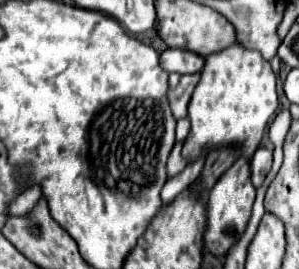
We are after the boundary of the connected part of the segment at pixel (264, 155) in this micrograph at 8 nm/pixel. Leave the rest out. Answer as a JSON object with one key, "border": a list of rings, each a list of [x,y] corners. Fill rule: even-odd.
{"border":[[[259,148],[251,160],[251,182],[253,186],[261,186],[261,182],[265,180],[269,168],[271,168],[271,160],[273,154],[269,148]]]}

